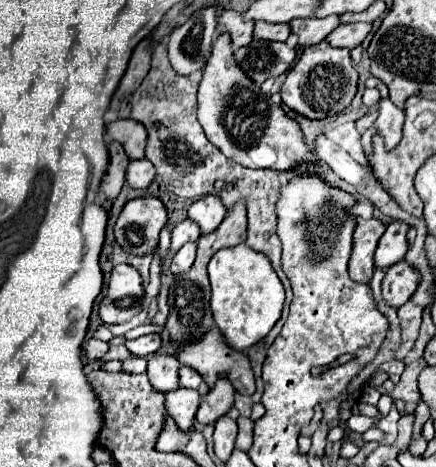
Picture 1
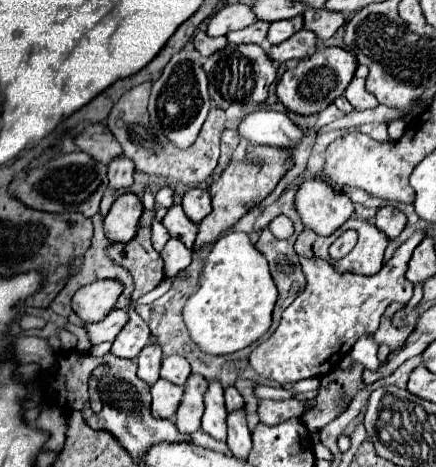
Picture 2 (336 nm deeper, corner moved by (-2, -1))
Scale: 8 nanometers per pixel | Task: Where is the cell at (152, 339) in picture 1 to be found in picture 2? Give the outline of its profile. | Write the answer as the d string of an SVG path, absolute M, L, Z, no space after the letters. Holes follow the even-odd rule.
M133 317L113 341L111 353L123 359L135 359L147 343L149 343L149 327L141 319Z

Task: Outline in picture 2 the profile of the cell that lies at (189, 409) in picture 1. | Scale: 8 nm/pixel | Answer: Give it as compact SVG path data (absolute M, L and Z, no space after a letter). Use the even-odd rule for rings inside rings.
M159 379L153 387L151 387L151 409L155 417L163 417L163 419L173 419L173 415L177 413L177 403L181 403L181 395L183 395L183 387L177 387L165 379Z

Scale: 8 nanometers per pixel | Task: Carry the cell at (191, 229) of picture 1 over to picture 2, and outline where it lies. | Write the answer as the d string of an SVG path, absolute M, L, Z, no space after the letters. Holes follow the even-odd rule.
M173 205L167 211L167 215L163 219L163 225L167 227L171 237L181 239L189 249L193 247L193 241L195 241L195 235L197 235L197 225L183 213L181 205Z

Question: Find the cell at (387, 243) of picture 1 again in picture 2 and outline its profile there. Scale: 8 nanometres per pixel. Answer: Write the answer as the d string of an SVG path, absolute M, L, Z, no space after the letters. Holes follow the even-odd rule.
M381 207L377 217L375 217L375 225L389 237L395 239L407 225L407 217L403 211L395 209L395 207Z

